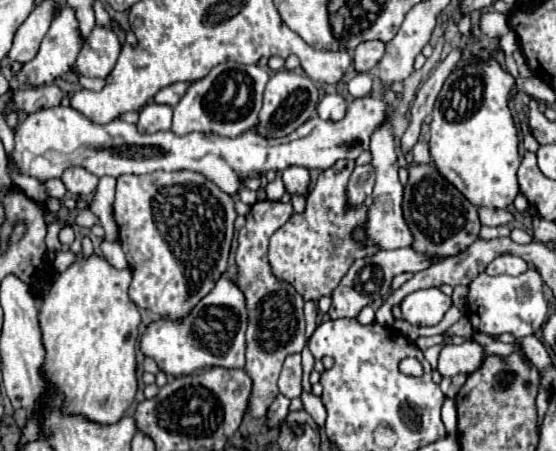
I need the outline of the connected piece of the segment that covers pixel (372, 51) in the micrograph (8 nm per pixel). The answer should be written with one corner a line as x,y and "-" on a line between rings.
380,40
362,42
354,52
354,68
356,68
356,72
374,70
376,64
380,62
380,58
384,56
384,48
386,48
386,44
380,42

